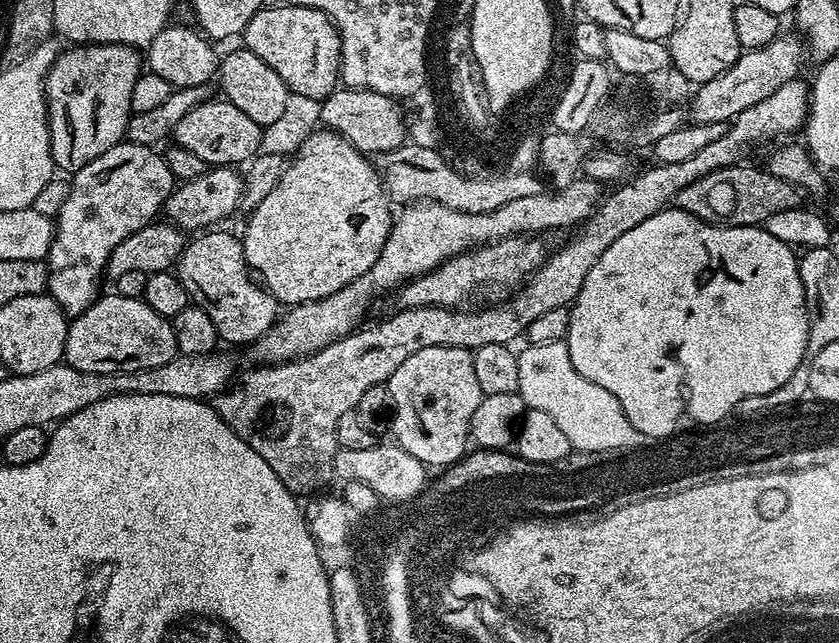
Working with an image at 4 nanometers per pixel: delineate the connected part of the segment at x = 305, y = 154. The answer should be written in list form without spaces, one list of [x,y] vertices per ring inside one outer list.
[[[315,130],[309,134],[306,140],[302,142],[300,148],[287,161],[278,186],[274,186],[274,190],[270,190],[270,194],[266,194],[266,198],[262,198],[262,202],[258,202],[258,206],[251,209],[249,216],[252,217],[248,220],[248,229],[242,232],[244,257],[249,269],[259,277],[263,287],[267,288],[272,293],[272,297],[280,301],[281,305],[291,306],[293,304],[305,304],[306,302],[321,300],[338,290],[342,290],[342,286],[354,282],[354,278],[366,274],[366,270],[370,270],[370,266],[374,266],[374,262],[386,242],[388,232],[392,229],[394,212],[391,212],[388,206],[390,207],[389,195],[384,189],[384,183],[381,180],[381,173],[378,171],[377,165],[365,153],[358,151],[353,144],[346,142],[346,138],[342,138],[336,132]]]

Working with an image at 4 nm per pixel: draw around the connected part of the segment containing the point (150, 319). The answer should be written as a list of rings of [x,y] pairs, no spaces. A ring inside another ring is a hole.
[[[101,295],[82,314],[71,317],[63,363],[90,374],[114,374],[166,366],[178,355],[171,319],[154,310],[143,298]]]

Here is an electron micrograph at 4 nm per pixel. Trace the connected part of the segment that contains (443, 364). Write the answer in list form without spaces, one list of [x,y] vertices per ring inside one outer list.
[[[430,346],[410,354],[386,385],[390,397],[390,432],[406,454],[414,454],[429,469],[443,470],[463,458],[470,448],[474,410],[484,392],[474,374],[472,352],[467,348]]]

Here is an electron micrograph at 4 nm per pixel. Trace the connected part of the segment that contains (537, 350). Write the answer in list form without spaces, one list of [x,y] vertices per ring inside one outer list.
[[[564,340],[528,344],[518,352],[518,391],[525,405],[542,410],[558,422],[558,427],[570,438],[577,453],[604,451],[616,454],[625,449],[637,449],[646,437],[634,427],[622,410],[618,398],[602,386],[594,386],[590,378],[582,378],[570,362],[570,350]]]

